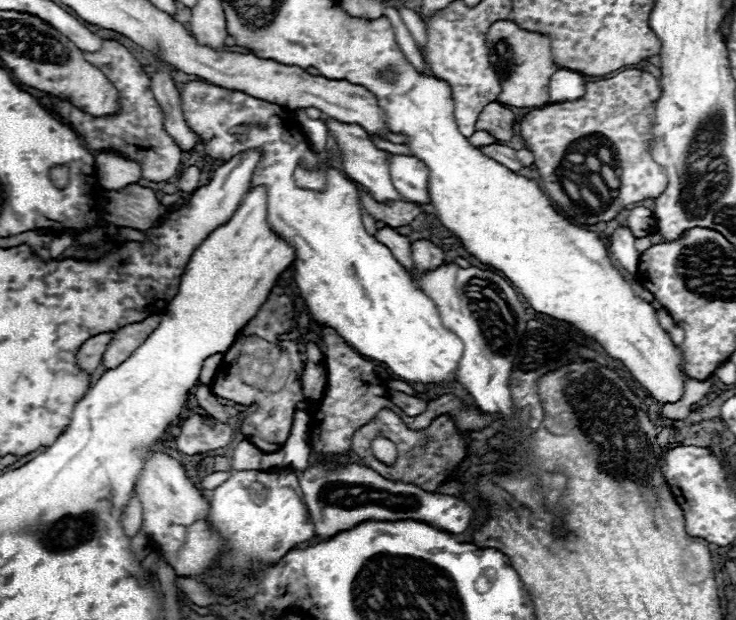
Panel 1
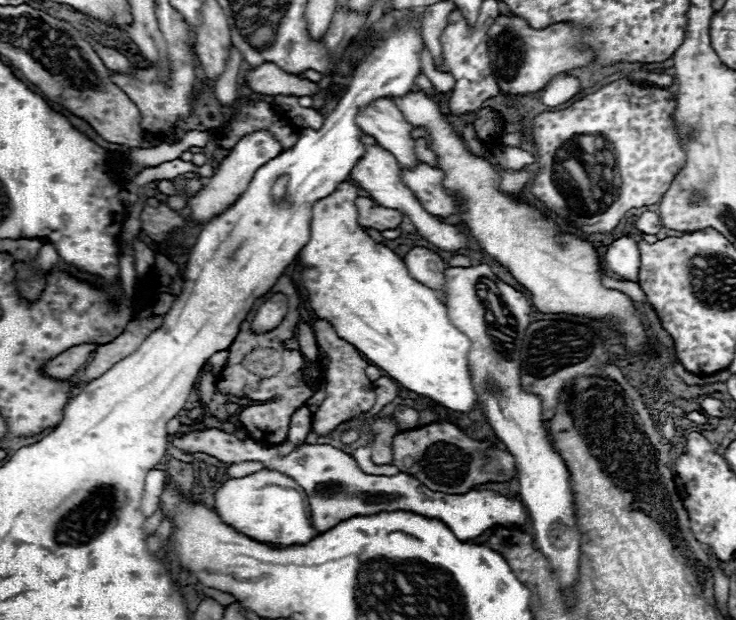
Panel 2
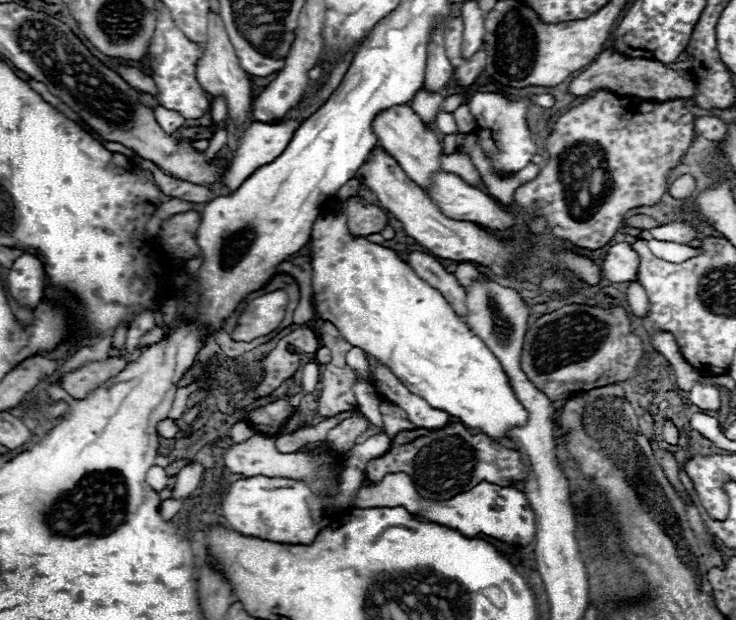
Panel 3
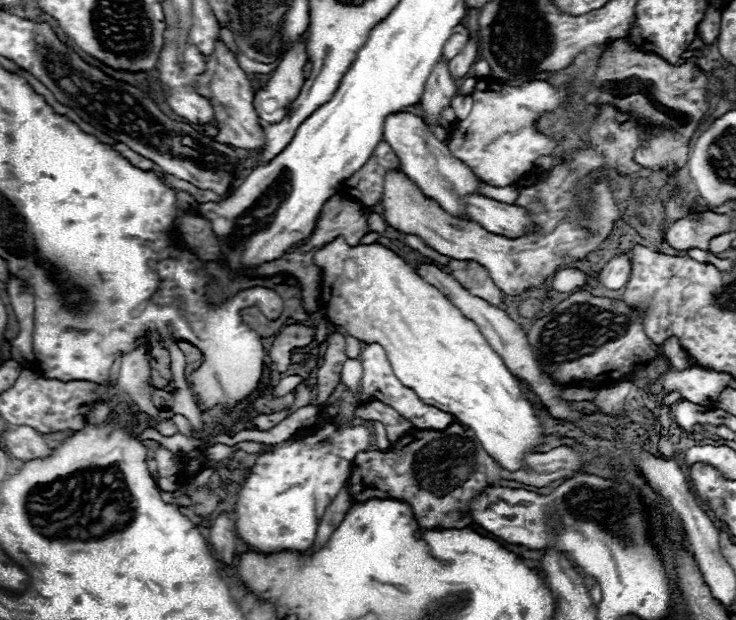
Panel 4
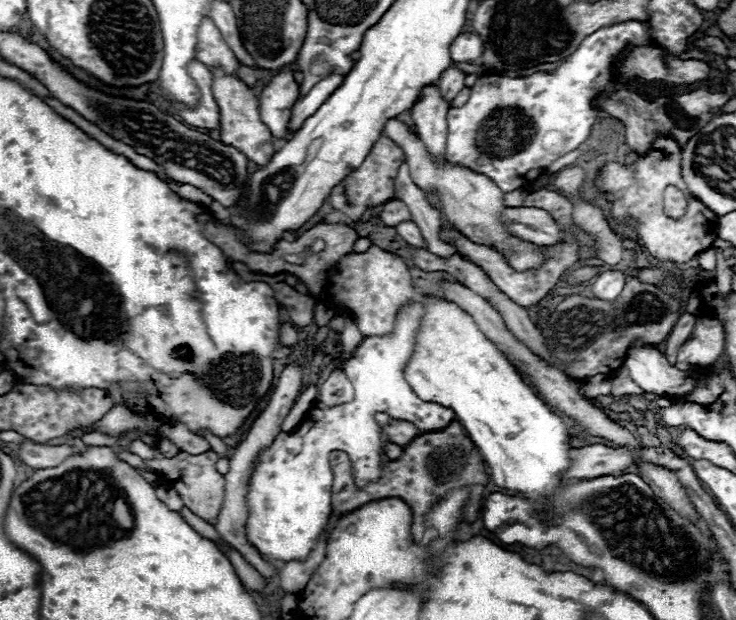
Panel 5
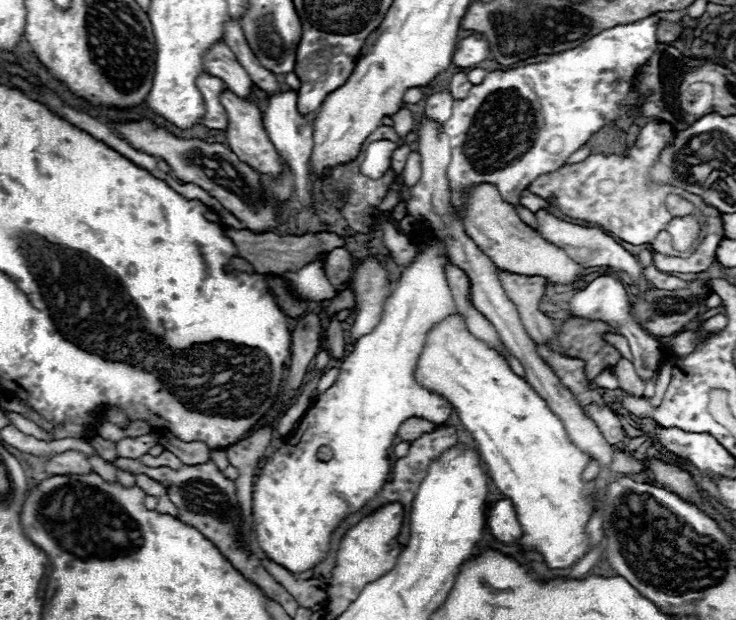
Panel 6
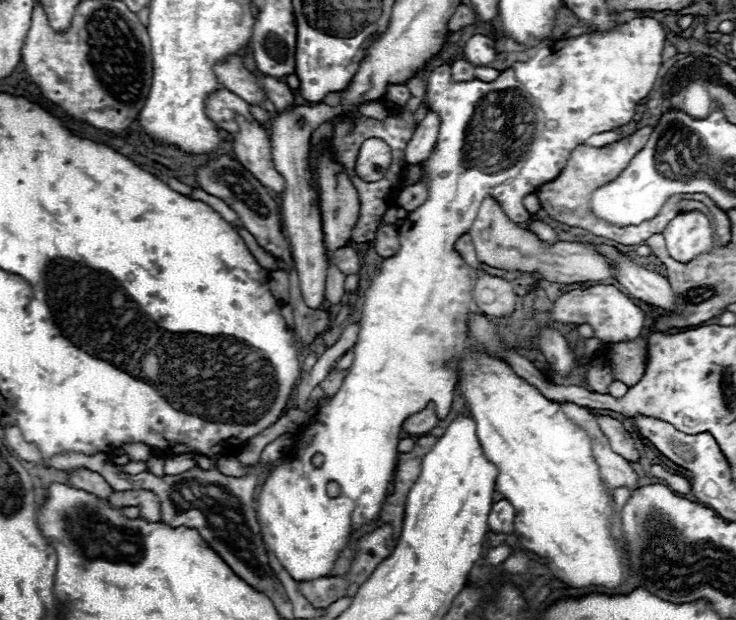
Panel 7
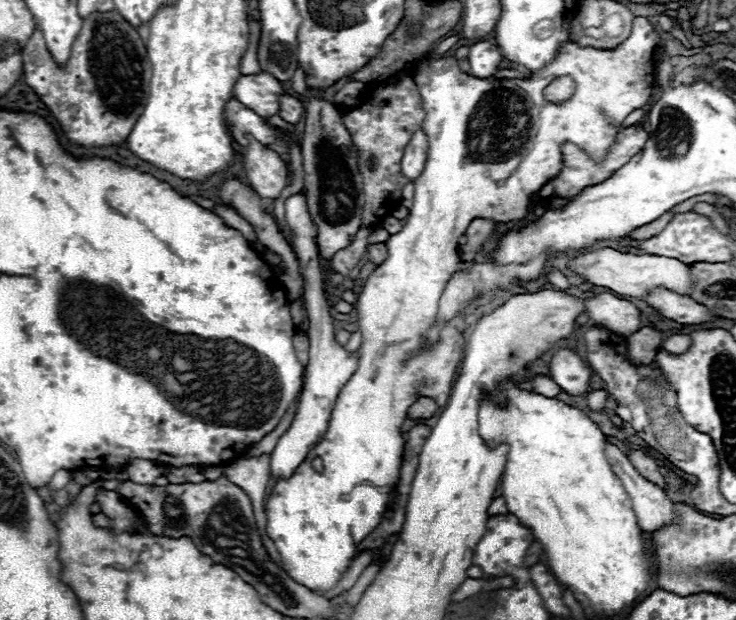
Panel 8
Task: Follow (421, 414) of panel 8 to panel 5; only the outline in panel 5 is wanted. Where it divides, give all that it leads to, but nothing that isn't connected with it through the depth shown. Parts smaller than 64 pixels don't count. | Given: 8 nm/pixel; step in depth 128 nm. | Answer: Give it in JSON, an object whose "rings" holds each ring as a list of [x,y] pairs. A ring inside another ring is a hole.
{"rings":[[[378,412],[376,414],[378,424],[382,424],[382,432],[388,438],[388,442],[394,442],[398,446],[406,446],[410,440],[414,440],[414,436],[420,434],[420,430],[406,420],[392,420],[390,416]]]}

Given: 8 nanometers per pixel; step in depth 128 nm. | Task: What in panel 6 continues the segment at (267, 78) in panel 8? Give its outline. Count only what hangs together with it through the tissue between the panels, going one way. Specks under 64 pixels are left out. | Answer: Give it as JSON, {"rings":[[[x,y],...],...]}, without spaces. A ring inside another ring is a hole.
{"rings":[[[224,42],[214,44],[210,48],[210,52],[206,52],[204,68],[206,68],[208,74],[224,80],[224,84],[230,90],[234,90],[238,96],[248,96],[248,88],[250,88],[252,80],[246,74],[246,70],[238,64],[238,60],[230,52],[230,48],[226,48]]]}

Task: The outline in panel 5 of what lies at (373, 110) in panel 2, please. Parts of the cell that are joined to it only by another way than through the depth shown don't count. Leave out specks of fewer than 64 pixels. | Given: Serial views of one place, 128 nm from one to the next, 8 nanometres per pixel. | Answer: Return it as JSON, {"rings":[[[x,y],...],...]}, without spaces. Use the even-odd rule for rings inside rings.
{"rings":[[[390,118],[386,122],[384,134],[390,136],[390,140],[394,140],[402,148],[414,184],[418,184],[418,188],[422,188],[422,192],[436,192],[438,194],[442,210],[444,210],[446,218],[454,224],[454,228],[458,228],[464,236],[468,236],[476,244],[494,246],[496,250],[504,252],[508,256],[510,266],[514,266],[516,270],[538,268],[542,264],[542,254],[540,254],[540,248],[536,244],[522,242],[522,240],[510,236],[504,230],[504,226],[500,224],[498,218],[500,218],[500,210],[504,208],[502,190],[490,178],[476,174],[476,172],[470,172],[470,168],[452,166],[448,160],[444,160],[440,164],[434,162],[432,156],[428,154],[426,146],[422,144],[420,136],[398,118]]]}

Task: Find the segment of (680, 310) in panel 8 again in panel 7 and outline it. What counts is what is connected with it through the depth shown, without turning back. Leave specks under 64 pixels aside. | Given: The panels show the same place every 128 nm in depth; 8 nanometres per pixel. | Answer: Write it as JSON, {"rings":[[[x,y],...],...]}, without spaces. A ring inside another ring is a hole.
{"rings":[[[594,244],[594,246],[600,250],[602,256],[606,256],[612,262],[616,280],[624,286],[624,290],[630,292],[632,298],[644,300],[648,304],[654,304],[666,310],[674,308],[676,298],[670,290],[670,282],[664,276],[634,264],[628,256],[618,252],[614,246],[608,246],[608,244]]]}

